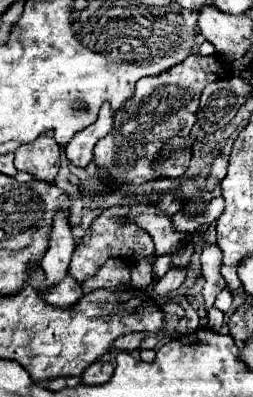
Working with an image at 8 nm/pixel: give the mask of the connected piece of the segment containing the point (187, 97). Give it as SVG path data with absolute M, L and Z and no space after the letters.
M190 54L184 62L168 68L168 72L160 72L160 76L146 76L136 82L134 96L128 104L116 112L114 128L104 138L98 140L94 148L94 162L100 172L108 172L120 184L126 180L138 180L144 184L154 180L152 160L158 156L162 144L170 136L186 136L196 122L200 92L208 82L228 78L230 70L222 66L218 56L200 56Z

